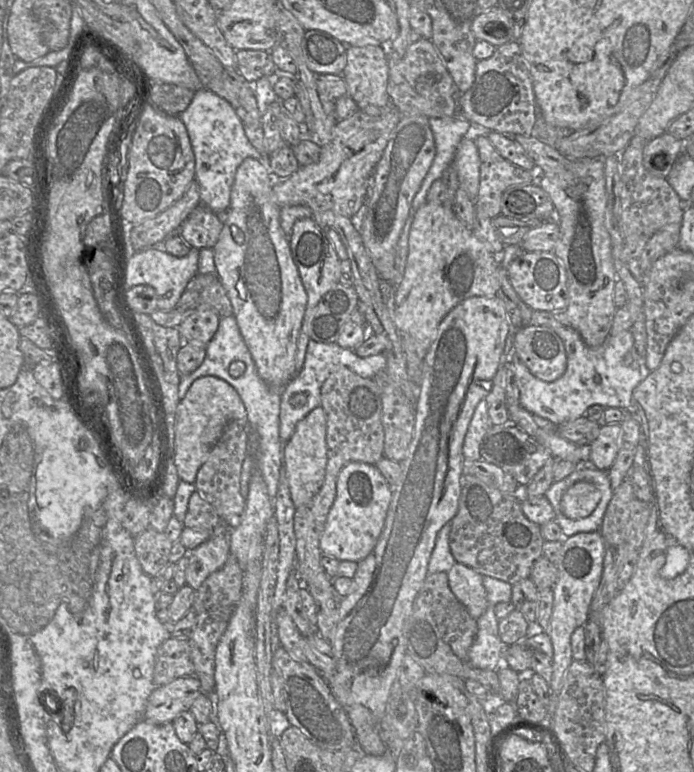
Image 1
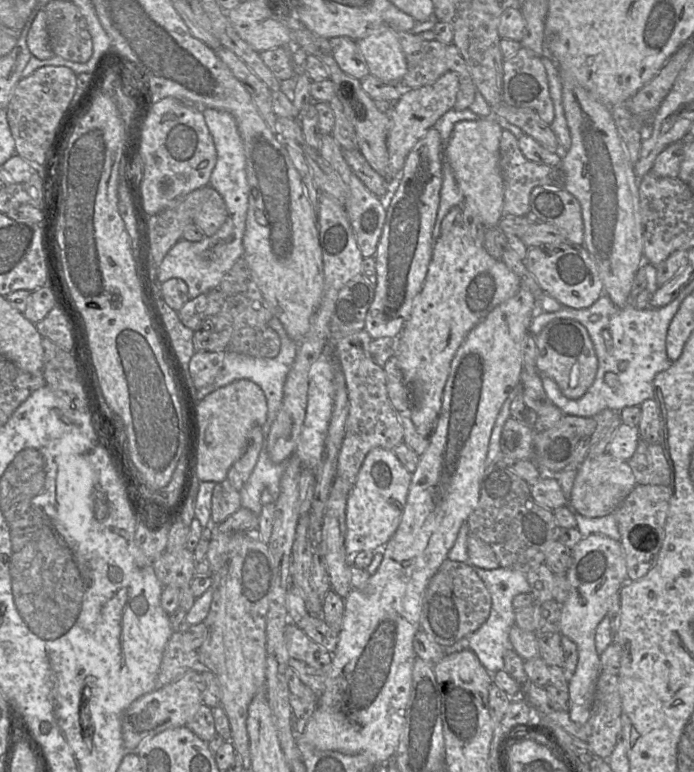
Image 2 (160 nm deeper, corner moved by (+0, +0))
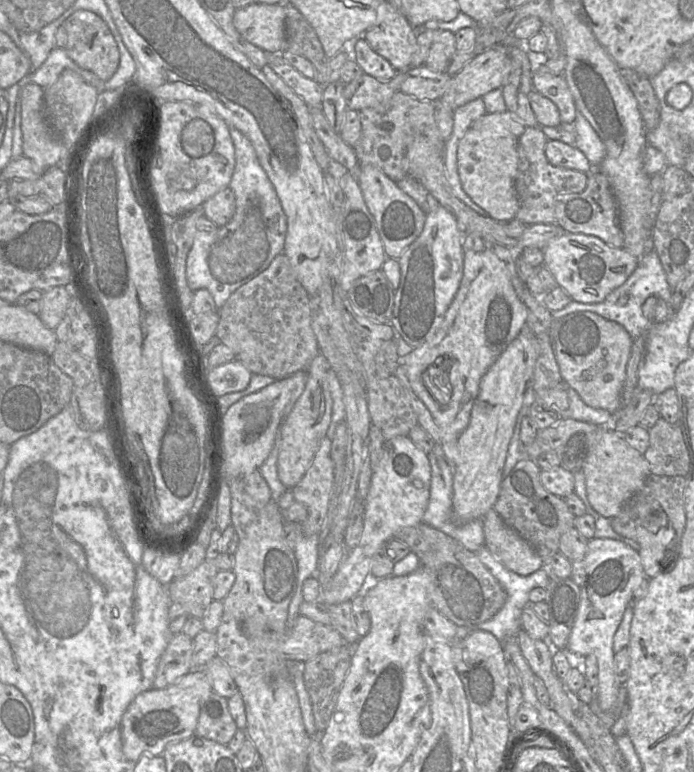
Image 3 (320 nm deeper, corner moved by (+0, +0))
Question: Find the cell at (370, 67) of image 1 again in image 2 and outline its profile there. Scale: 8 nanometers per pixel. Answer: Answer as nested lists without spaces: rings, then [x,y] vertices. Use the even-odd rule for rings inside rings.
[[[384,25],[357,41],[370,75],[385,82],[402,81],[407,62],[401,48],[399,33]]]

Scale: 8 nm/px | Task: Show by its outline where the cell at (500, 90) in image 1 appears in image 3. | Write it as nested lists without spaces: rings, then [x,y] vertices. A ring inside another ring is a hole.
[[[535,61],[532,74],[533,91],[547,97],[557,106],[562,124],[573,124],[578,111],[564,77],[546,72],[542,68],[542,62]]]

